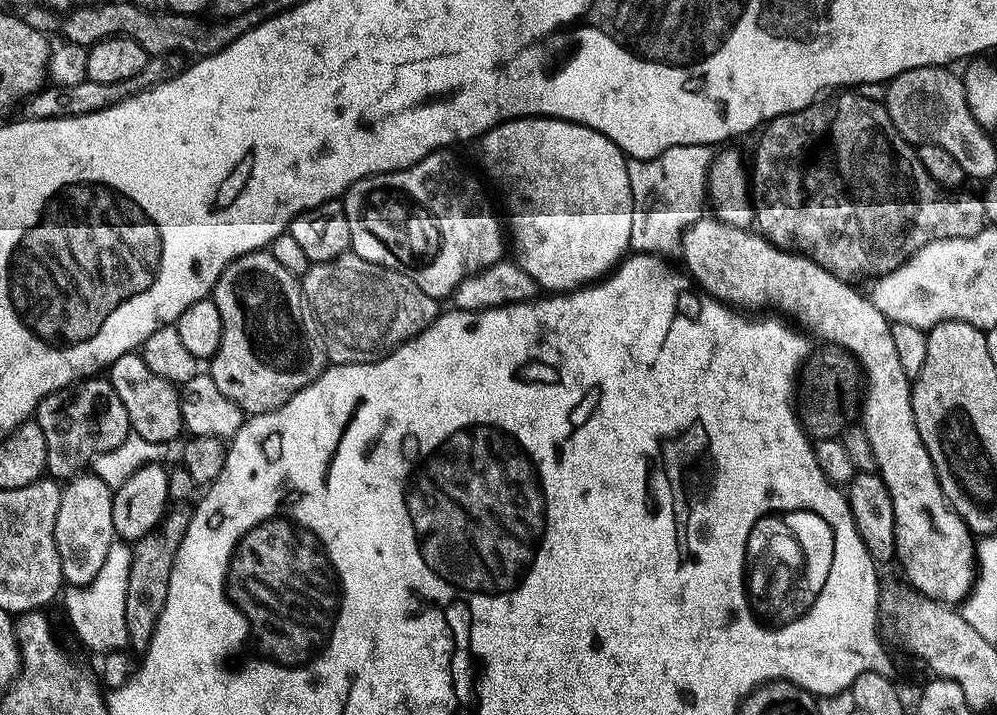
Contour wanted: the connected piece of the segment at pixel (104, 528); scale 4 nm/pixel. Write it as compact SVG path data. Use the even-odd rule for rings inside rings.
M90 470L81 471L63 485L58 502L58 518L54 522L54 542L62 562L62 574L69 585L91 583L98 570L102 569L107 552L114 548L113 491Z

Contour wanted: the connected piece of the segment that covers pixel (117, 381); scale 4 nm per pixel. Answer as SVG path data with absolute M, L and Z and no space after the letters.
M139 351L122 354L122 358L118 358L107 369L106 378L114 386L114 394L122 398L122 406L126 406L129 429L135 435L165 446L171 445L171 440L181 439L180 432L183 433L185 427L177 385L171 384L166 378L158 378L158 374L154 374L154 370L146 366Z

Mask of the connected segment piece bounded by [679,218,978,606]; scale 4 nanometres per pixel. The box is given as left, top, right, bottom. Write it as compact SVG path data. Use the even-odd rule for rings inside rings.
M701 218L685 230L684 236L680 239L679 255L681 257L684 256L685 265L683 264L683 267L686 269L687 275L691 276L692 279L704 289L704 291L709 292L715 300L721 300L724 304L727 304L737 310L764 308L760 310L775 310L777 313L783 314L788 318L797 316L797 318L801 320L799 323L803 325L803 327L807 329L813 337L821 336L821 341L842 346L847 352L849 352L849 354L851 354L851 356L856 357L856 361L860 363L860 371L862 373L863 380L862 416L864 412L864 436L868 439L868 448L872 451L873 458L876 459L876 464L874 464L875 471L879 472L880 477L882 477L886 482L886 490L890 490L890 498L894 502L896 560L898 561L898 564L901 564L901 566L904 567L905 577L903 576L903 579L907 581L911 587L915 588L917 592L921 592L924 596L930 597L931 600L938 600L940 603L947 604L949 606L956 606L963 602L963 600L968 596L968 593L971 592L973 584L976 582L976 573L978 571L978 563L976 559L977 541L974 539L974 534L966 526L966 522L962 522L962 518L959 514L957 514L955 510L948 505L948 501L944 499L942 486L938 482L936 471L934 470L934 462L930 458L930 454L926 450L926 446L918 434L918 426L914 422L910 377L906 374L906 370L902 370L902 361L898 359L898 353L894 346L892 324L878 310L878 306L874 306L871 299L869 299L865 293L863 296L863 294L856 289L859 287L853 286L849 281L838 279L834 274L830 274L830 270L826 270L822 266L818 266L818 262L814 262L811 256L805 256L795 250L789 250L787 248L777 248L776 245L770 243L766 237L760 235L759 231L749 230L746 228L735 228L734 226L730 226L726 222L722 222L715 218Z

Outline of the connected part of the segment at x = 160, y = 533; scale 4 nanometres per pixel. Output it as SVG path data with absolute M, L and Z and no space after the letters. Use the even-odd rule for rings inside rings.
M173 507L164 513L164 516L152 530L141 540L131 545L129 581L126 587L126 630L128 631L129 649L142 654L150 646L150 638L154 634L154 626L166 602L166 590L170 588L170 570L174 566L174 558L182 546L182 538L192 521L192 512L189 509Z

